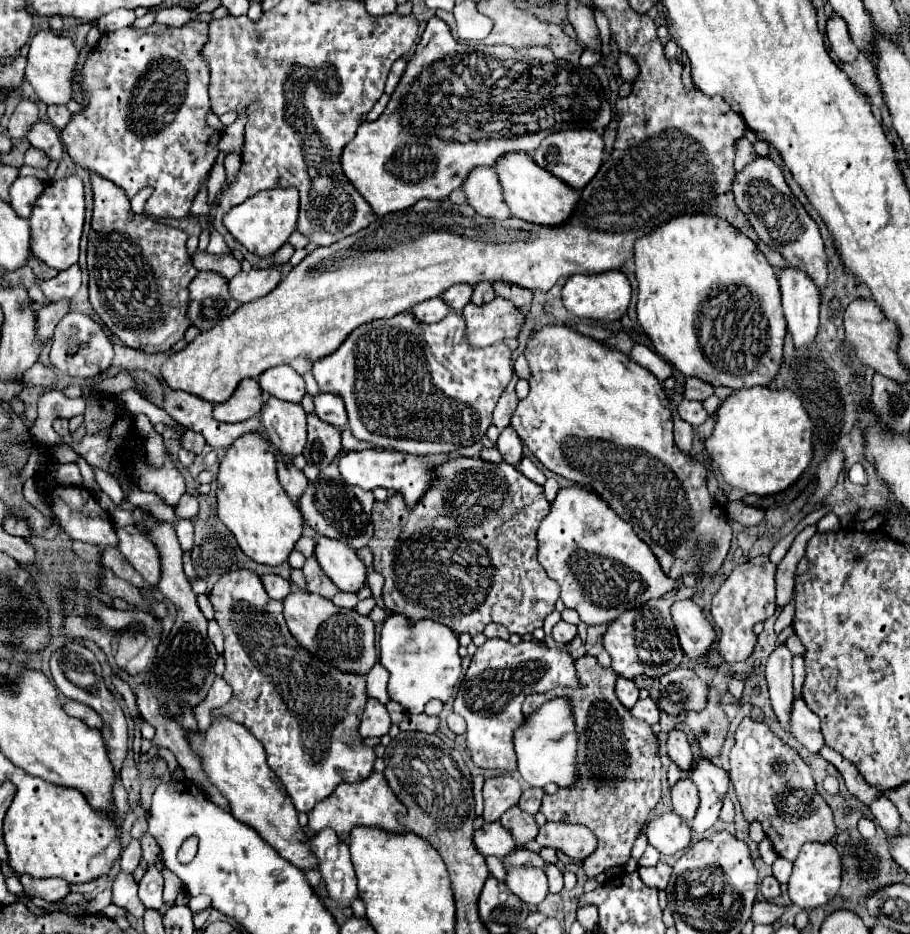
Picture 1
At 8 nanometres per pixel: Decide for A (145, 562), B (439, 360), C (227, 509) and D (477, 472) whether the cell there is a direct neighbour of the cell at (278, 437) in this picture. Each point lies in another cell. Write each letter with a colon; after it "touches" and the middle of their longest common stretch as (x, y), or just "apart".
A: apart
B: apart
C: touches (269, 443)
D: apart

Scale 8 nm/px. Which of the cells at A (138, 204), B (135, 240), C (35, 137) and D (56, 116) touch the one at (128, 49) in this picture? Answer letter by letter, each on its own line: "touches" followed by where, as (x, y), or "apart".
A: touches (147, 199)
B: touches (112, 183)
C: touches (62, 142)
D: touches (68, 122)

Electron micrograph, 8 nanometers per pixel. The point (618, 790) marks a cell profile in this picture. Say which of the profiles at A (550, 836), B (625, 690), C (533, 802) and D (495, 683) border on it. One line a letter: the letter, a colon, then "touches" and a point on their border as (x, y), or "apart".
A: touches (582, 825)
B: touches (617, 696)
C: touches (541, 801)
D: touches (575, 674)

